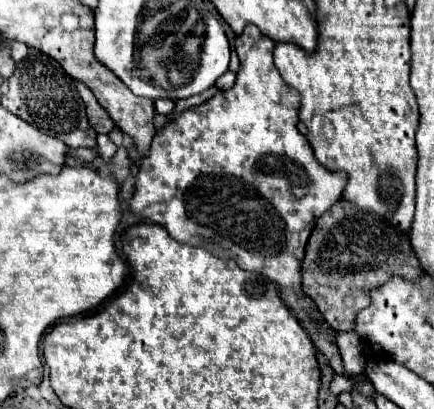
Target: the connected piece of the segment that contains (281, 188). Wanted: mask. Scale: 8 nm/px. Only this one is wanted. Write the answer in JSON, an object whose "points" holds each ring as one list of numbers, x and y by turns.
{"points":[[247,26,247,30,237,36,235,52,241,60,241,68,235,86,185,110,153,136,149,156,141,162,129,208,151,222,165,226,171,238,183,244,199,244,205,238,211,238,217,254,233,256,245,270,263,272,277,282,287,306,291,306,307,332,313,334,313,344,329,358,329,366,337,374,343,374,339,348,331,344,327,336,319,334,307,316,313,300,307,298,301,288,301,260,315,220,341,198,347,178,323,170,323,166,317,164,309,142,299,134,299,96,283,82,275,68,273,48,275,42,263,36,255,26]]}

